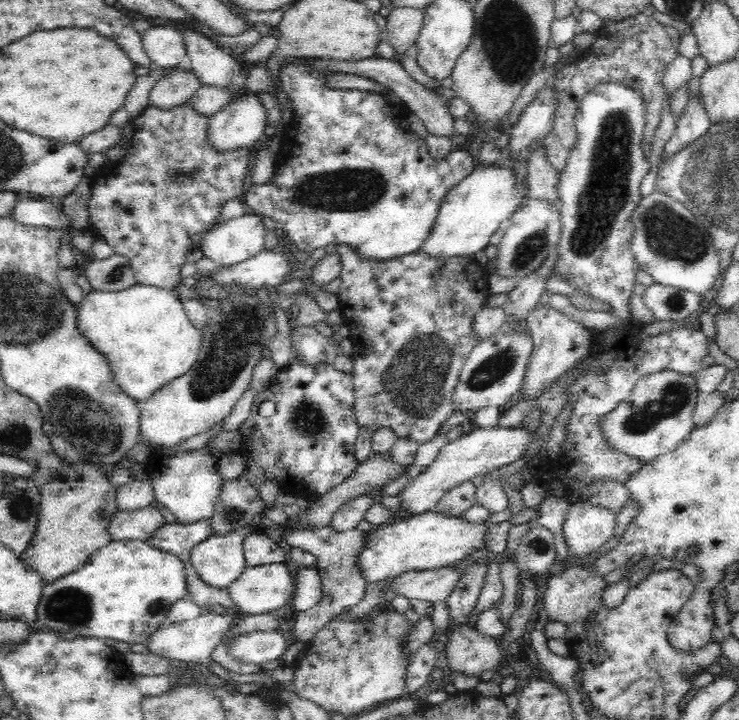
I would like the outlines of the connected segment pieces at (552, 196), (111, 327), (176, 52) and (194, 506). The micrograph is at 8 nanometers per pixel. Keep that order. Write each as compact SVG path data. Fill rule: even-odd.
M540 144L526 162L529 198L549 200L560 211L561 202L556 190L559 172L548 162L544 146Z
M140 284L122 291L92 290L77 309L77 326L88 343L107 358L115 383L124 394L139 403L148 400L160 386L186 374L194 366L203 336L203 332L192 325L184 311L183 302L179 296L174 295L173 290Z
M158 22L141 33L141 41L155 69L174 70L186 58L184 35L178 28Z
M209 446L192 451L182 451L177 455L168 455L166 452L169 449L173 448L155 449L148 460L148 480L151 481L155 502L159 506L170 510L174 514L176 522L180 524L194 524L198 520L209 519L212 516L218 495L225 482L218 472L218 461L220 458L206 453L206 450L211 449Z

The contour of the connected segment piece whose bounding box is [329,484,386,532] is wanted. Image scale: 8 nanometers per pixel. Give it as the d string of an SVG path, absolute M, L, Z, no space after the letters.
M382 484L379 488L374 488L368 494L362 494L362 496L356 496L352 500L348 500L346 504L342 504L340 508L332 515L332 520L329 526L335 531L346 532L346 530L356 528L356 525L363 519L364 513L367 508L370 508L372 504L380 503L381 498L380 491L385 488L386 484Z

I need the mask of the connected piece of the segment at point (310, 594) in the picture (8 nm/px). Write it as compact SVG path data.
M315 567L298 568L293 592L294 608L302 612L316 606L322 598L322 583Z

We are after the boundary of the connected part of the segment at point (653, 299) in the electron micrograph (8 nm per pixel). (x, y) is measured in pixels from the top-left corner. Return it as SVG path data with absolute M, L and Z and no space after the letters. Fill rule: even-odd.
M652 284L641 296L646 307L654 313L656 321L678 320L695 317L704 306L702 296L674 286Z

